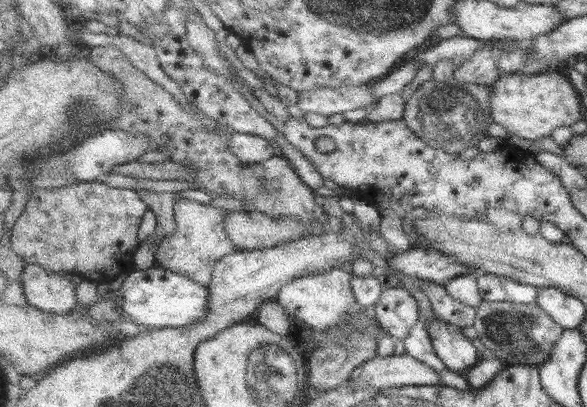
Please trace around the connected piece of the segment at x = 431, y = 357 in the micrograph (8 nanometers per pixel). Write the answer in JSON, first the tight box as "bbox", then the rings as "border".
{"bbox":[404,320,449,371],"border":[[[428,320],[419,321],[418,325],[412,330],[411,336],[404,341],[407,353],[416,357],[417,360],[421,360],[421,362],[431,364],[437,371],[445,371],[445,369],[449,369],[449,366],[437,353],[428,327],[430,327]]]}

